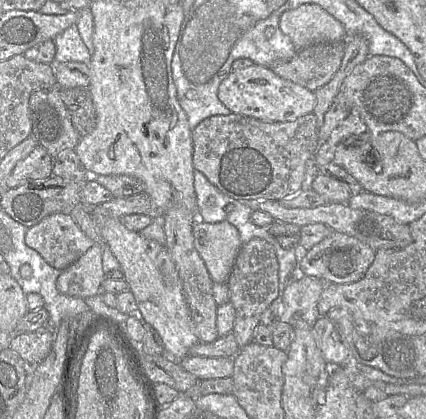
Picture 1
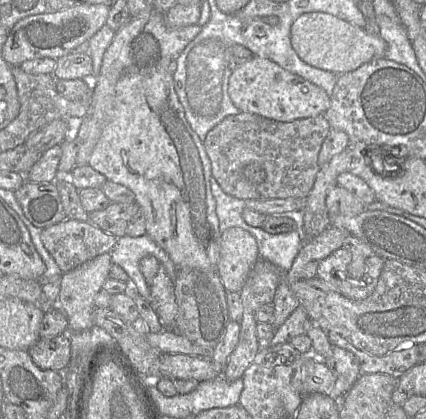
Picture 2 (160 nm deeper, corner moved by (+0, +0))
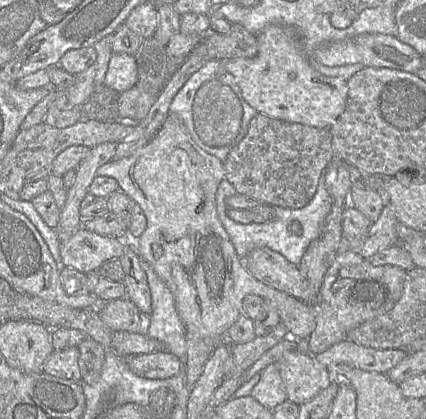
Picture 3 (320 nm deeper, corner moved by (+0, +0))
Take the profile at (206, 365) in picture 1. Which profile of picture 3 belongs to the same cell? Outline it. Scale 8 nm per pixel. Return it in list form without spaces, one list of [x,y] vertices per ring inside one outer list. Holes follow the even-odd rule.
[[[166,350],[126,358],[130,370],[143,378],[166,379],[176,375],[181,369],[180,360]]]

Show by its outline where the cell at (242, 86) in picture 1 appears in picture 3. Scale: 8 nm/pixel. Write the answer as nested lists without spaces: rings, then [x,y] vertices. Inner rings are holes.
[[[271,25],[256,35],[257,54],[250,58],[233,58],[224,61],[227,72],[233,75],[244,100],[258,113],[290,123],[300,123],[316,128],[331,127],[346,107],[348,95],[347,80],[327,77],[313,68],[309,57],[299,43],[299,35],[281,25]]]

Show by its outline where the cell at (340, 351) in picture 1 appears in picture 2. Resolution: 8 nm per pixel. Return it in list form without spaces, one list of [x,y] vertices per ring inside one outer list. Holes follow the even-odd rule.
[[[332,347],[332,355],[323,361],[335,376],[334,397],[339,401],[362,374],[355,355],[343,348]]]

